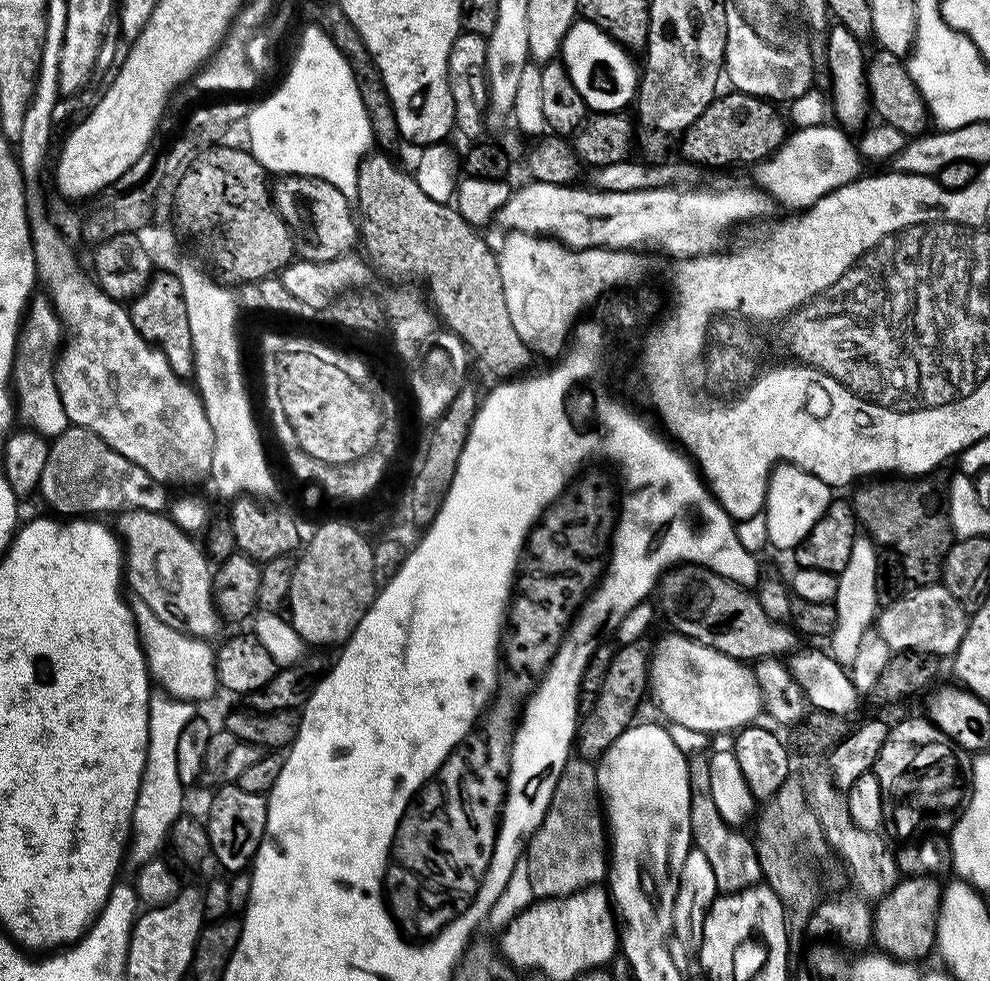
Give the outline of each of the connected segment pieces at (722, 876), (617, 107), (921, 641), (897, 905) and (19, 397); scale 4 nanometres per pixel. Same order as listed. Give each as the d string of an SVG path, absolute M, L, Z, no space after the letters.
M700 754L693 755L696 761L688 762L688 773L690 774L690 786L692 787L692 810L690 820L692 822L692 838L695 847L705 852L706 858L710 860L719 885L728 892L741 892L747 888L757 887L762 880L761 862L756 853L755 843L748 840L742 833L738 832L733 825L723 820L723 814L719 812L718 806L712 808L714 798L708 800L708 778L711 776L711 766L704 768L706 764L700 764Z
M577 19L570 26L560 47L565 70L570 74L578 94L582 94L593 113L619 113L631 105L638 93L638 66L632 61L633 53L591 20Z
M943 582L922 584L900 596L878 616L878 629L893 653L918 652L932 658L955 657L968 629L969 609L960 605L961 597L951 592Z
M909 876L901 879L895 884L885 896L879 897L878 906L874 908L874 919L872 922L872 935L874 944L885 956L893 956L895 960L906 960L909 962L920 962L923 956L933 955L937 947L936 927L940 917L940 900L944 897L944 888L939 884L936 876Z
M36 294L31 297L22 321L20 338L16 341L16 357L12 363L12 384L14 385L14 404L18 416L25 420L27 427L39 432L45 438L53 438L62 434L70 425L66 418L66 410L60 407L60 395L56 385L56 357L62 347L62 321L47 295Z

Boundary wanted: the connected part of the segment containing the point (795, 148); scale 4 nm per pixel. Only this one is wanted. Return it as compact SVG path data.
M830 125L791 131L774 155L751 167L751 181L767 192L777 205L802 212L817 204L826 194L859 179L864 162L855 141L846 136L845 129Z

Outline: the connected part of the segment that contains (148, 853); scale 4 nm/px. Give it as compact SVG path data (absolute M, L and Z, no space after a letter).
M163 690L157 693L157 696L155 693L148 698L148 753L132 815L130 860L136 866L149 863L161 855L164 844L166 848L169 843L173 826L185 811L186 786L178 778L178 738L182 730L186 730L186 722L192 720L194 709L189 701L178 700Z

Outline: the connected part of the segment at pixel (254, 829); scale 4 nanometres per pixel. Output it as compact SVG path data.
M232 782L223 786L225 788L212 800L206 827L211 853L228 870L227 873L233 874L245 871L256 859L256 852L268 831L268 801Z

